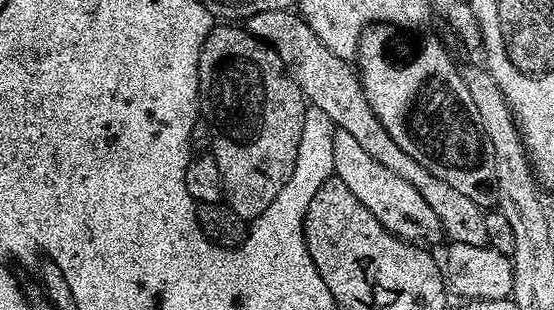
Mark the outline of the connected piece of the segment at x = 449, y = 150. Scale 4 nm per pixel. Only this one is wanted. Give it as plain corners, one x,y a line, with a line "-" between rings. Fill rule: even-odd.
375,24
366,28
364,34
361,35
355,57
355,68
361,78
363,94
371,106
371,110
375,110
375,118
379,118
379,122
383,122
383,130
387,130
387,134
391,134
391,138
395,138
399,150
407,150
407,154
411,154
411,158
415,158
415,162
419,162
419,166
427,166
427,170
431,170
431,174
435,174
435,178
443,178
443,182
447,182
447,186
452,186
454,190
467,194
467,198
471,198
471,202
475,202
480,208
492,209
497,202
495,154
493,153
493,144
487,138
487,134
481,125
481,119
477,113
477,104
473,100
472,94
469,93
466,77
463,78
457,73
452,58
445,53
444,46
435,37
417,35
421,34
410,34
408,31
398,30
391,24

